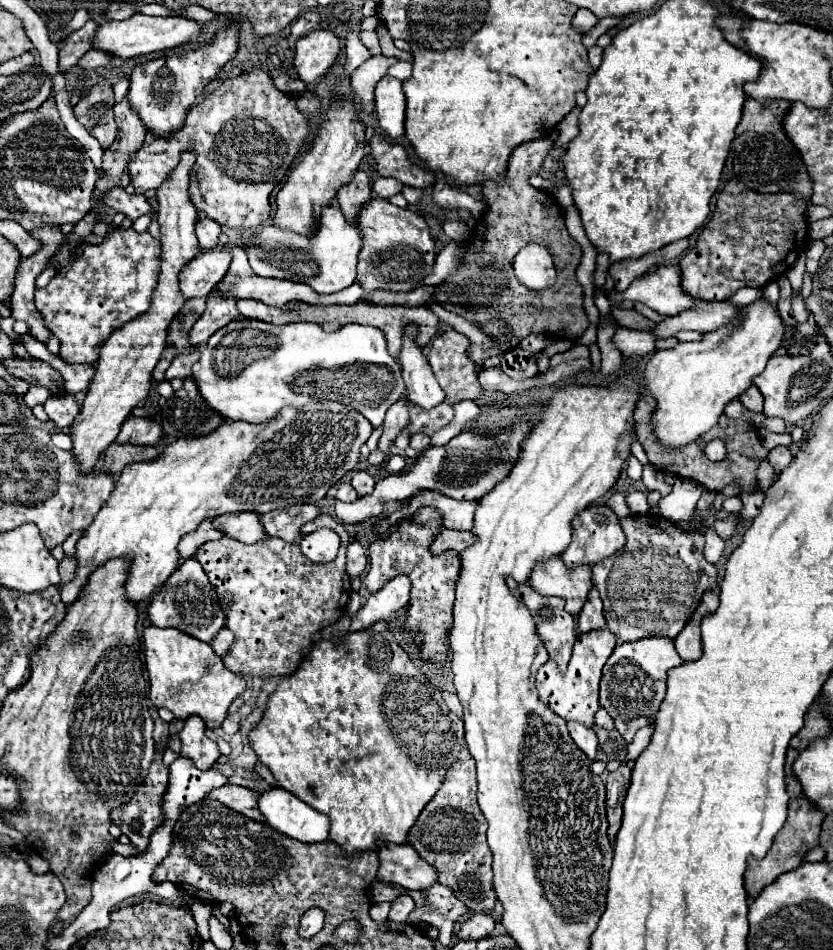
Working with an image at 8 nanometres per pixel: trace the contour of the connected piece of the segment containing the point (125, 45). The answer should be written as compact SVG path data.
M136 13L130 19L124 21L110 21L102 23L100 31L96 35L96 47L106 53L112 53L116 57L138 57L148 55L156 51L174 49L186 43L198 43L202 41L202 23L188 17L150 17L144 13Z

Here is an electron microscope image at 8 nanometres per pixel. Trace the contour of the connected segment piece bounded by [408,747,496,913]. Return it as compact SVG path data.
M466 747L448 769L448 777L444 779L440 791L420 813L416 827L410 831L408 843L420 853L420 857L440 871L440 883L452 887L456 895L468 903L472 913L490 913L494 909L496 893L492 885L492 851L486 843L486 819L476 803L476 765Z

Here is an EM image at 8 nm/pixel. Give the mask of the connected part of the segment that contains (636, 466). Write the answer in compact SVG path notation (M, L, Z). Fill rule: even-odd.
M630 455L630 457L626 459L626 473L628 473L628 477L634 479L634 481L638 481L640 475L642 475L642 463L636 461L634 455Z

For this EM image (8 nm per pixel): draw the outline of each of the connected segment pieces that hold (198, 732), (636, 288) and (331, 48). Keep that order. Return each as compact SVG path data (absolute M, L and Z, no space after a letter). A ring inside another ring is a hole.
M192 715L184 721L184 729L178 735L182 741L182 755L192 759L198 769L210 769L220 757L218 745L214 741L210 741L204 735L204 731L206 731L204 721L200 717Z
M664 265L652 273L636 277L624 293L624 299L640 301L660 315L678 315L696 303L694 297L682 291L680 269L676 265Z
M310 31L296 41L294 67L306 87L314 89L340 55L340 39L332 31Z

